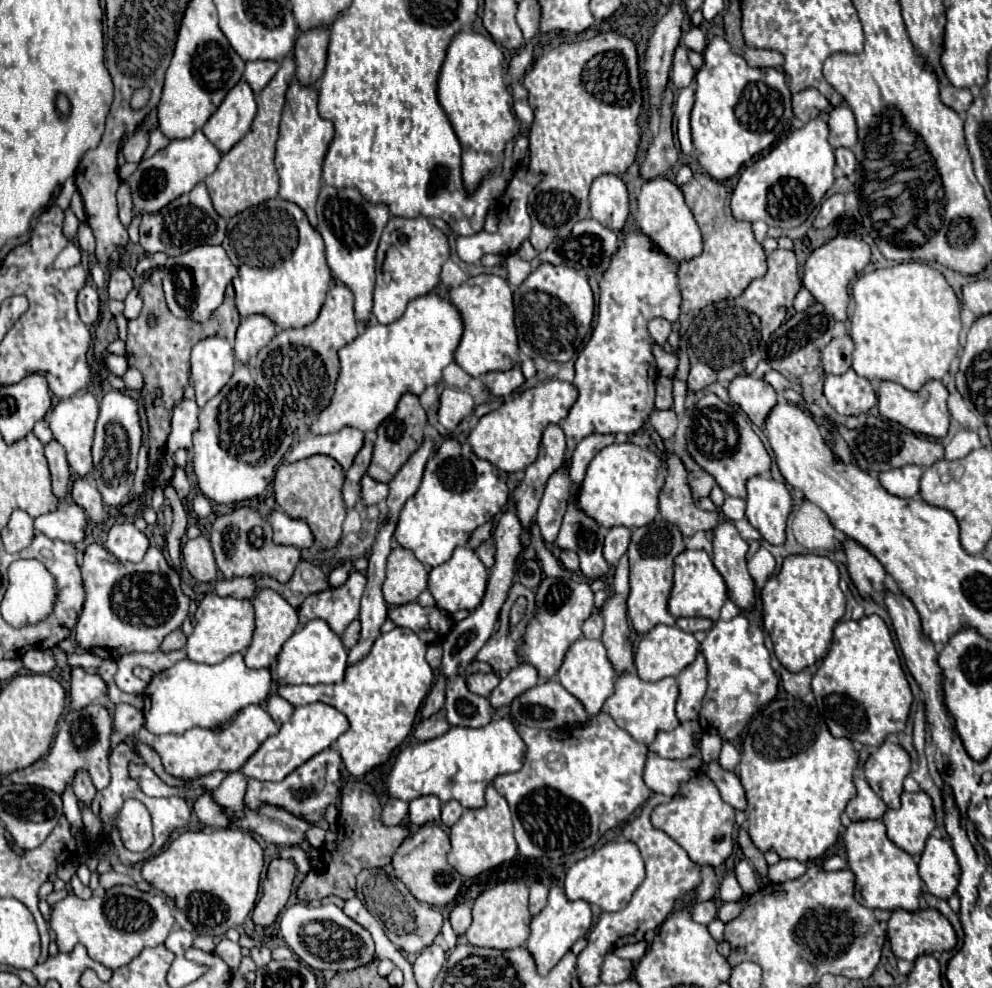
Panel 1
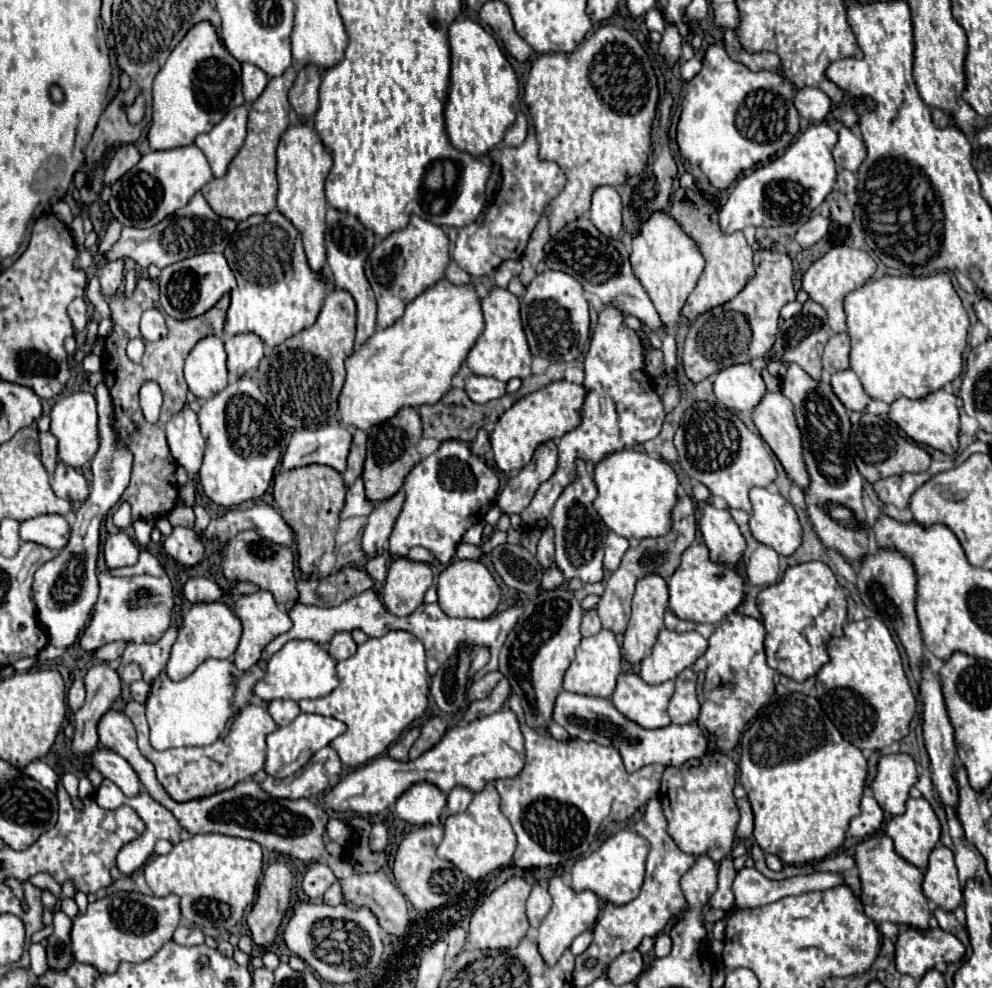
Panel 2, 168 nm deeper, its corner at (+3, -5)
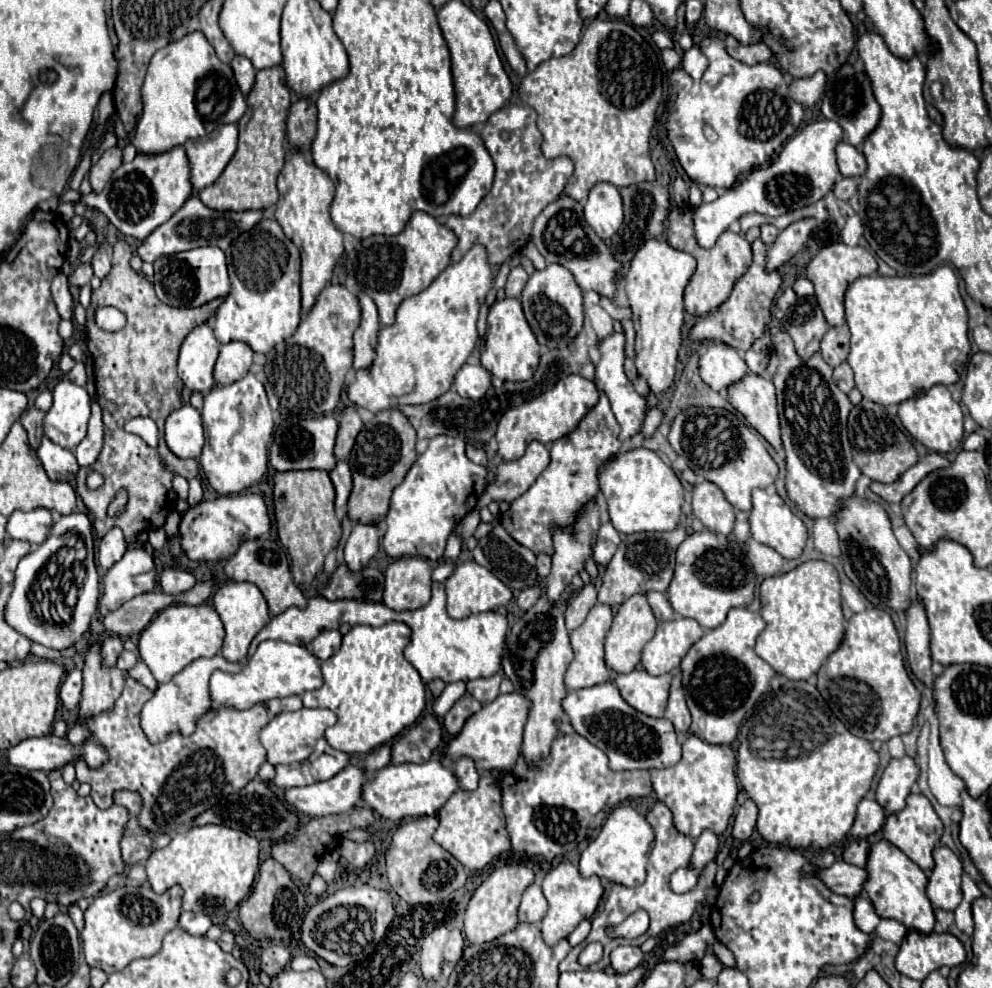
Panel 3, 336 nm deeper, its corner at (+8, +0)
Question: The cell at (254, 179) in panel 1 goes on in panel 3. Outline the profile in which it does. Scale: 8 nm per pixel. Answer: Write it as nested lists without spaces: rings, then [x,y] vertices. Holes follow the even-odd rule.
[[[282,66],[258,70],[256,82],[246,96],[248,110],[238,122],[238,150],[224,168],[222,176],[198,196],[212,210],[262,210],[272,208],[278,202],[276,178],[284,166],[284,138],[286,138],[286,118],[292,104],[292,94],[284,80]]]

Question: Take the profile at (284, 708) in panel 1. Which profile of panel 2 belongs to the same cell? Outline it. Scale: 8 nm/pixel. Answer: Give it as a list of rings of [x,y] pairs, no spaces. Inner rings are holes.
[[[283,699],[271,701],[271,703],[267,705],[267,711],[269,711],[269,715],[273,717],[273,721],[275,721],[279,727],[289,725],[289,723],[301,713],[301,709],[299,709],[299,705],[297,705],[295,701],[283,701]]]

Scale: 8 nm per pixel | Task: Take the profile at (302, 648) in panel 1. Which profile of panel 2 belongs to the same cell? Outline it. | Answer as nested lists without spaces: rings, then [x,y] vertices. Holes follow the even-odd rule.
[[[293,639],[283,645],[267,663],[267,673],[265,679],[257,683],[255,695],[263,701],[273,701],[273,699],[317,699],[323,695],[329,695],[339,679],[337,679],[337,669],[335,669],[335,659],[319,645],[309,639]]]

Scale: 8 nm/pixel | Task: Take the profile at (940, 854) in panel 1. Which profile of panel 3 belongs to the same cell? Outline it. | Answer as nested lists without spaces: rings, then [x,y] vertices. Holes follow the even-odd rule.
[[[938,846],[934,850],[934,870],[928,880],[928,898],[934,908],[940,910],[956,910],[962,900],[962,862],[960,858],[946,846]]]

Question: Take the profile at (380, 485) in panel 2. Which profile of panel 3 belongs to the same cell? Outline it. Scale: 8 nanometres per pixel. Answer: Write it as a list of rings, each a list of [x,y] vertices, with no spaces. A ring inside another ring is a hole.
[[[396,408],[376,414],[374,420],[364,424],[348,458],[352,470],[352,494],[348,500],[348,518],[354,522],[382,522],[388,512],[392,490],[404,480],[406,472],[416,460],[416,430],[408,418]]]

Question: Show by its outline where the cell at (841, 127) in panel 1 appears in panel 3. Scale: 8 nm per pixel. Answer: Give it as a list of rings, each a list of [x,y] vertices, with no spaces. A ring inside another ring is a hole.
[[[840,142],[836,148],[836,156],[838,156],[838,166],[840,166],[840,174],[844,178],[858,178],[864,174],[866,170],[866,162],[864,162],[864,154],[854,148],[848,142]]]

